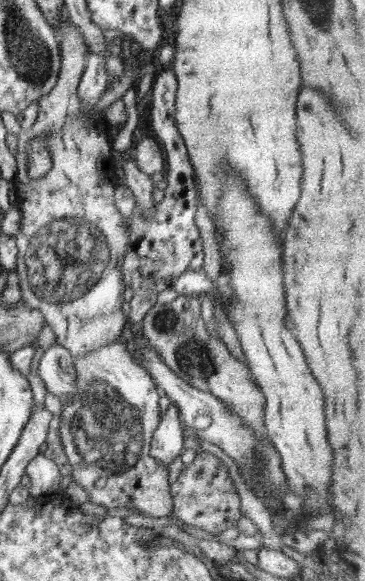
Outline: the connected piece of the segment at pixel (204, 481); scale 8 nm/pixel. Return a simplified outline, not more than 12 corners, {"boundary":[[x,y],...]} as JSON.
{"boundary":[[198,452],[169,488],[174,515],[220,534],[244,517],[228,468]]}

